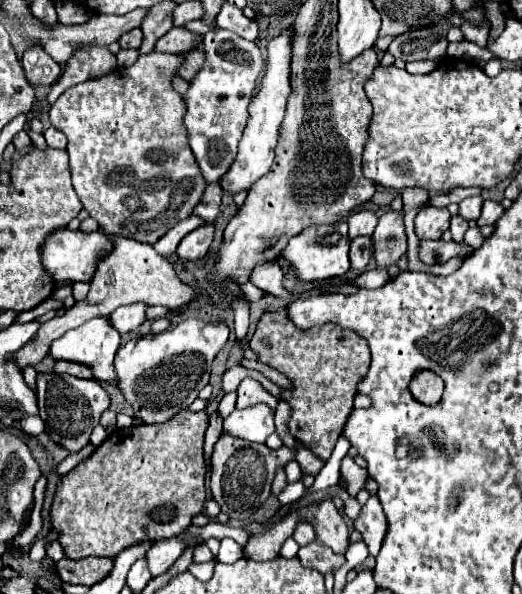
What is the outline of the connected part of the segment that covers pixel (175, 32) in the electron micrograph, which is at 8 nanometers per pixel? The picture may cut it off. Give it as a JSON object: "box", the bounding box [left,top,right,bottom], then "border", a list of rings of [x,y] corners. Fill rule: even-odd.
{"box":[153,27,201,53],"border":[[[173,27],[169,33],[165,33],[157,43],[153,51],[167,51],[167,53],[183,53],[191,47],[197,47],[201,43],[201,35],[195,35],[183,27]]]}

